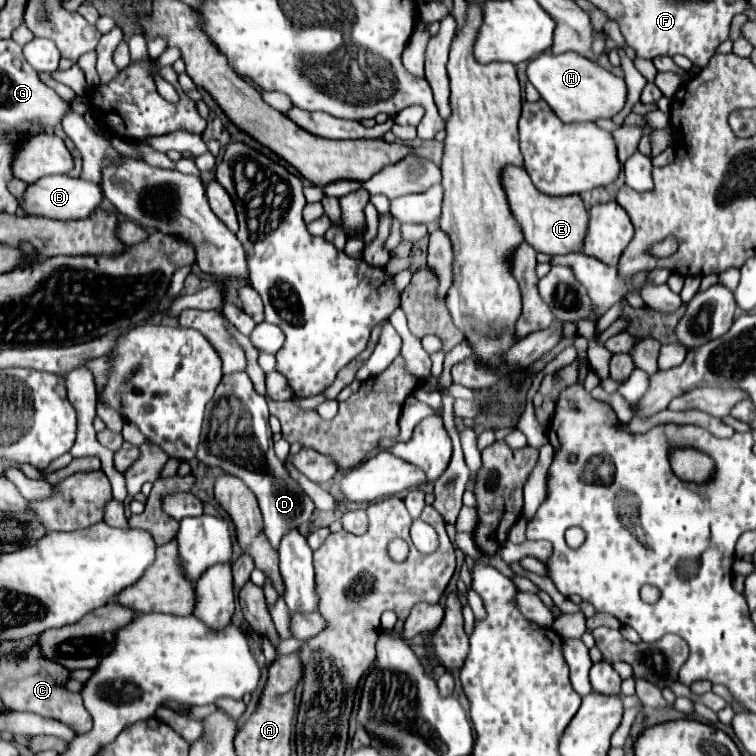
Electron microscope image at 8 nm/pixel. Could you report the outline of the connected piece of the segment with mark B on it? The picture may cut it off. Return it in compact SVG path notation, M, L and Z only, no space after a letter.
M46 176L40 178L36 184L28 186L22 208L26 214L38 214L54 220L82 220L88 218L92 212L96 212L102 200L104 200L104 192L100 184L72 176Z

